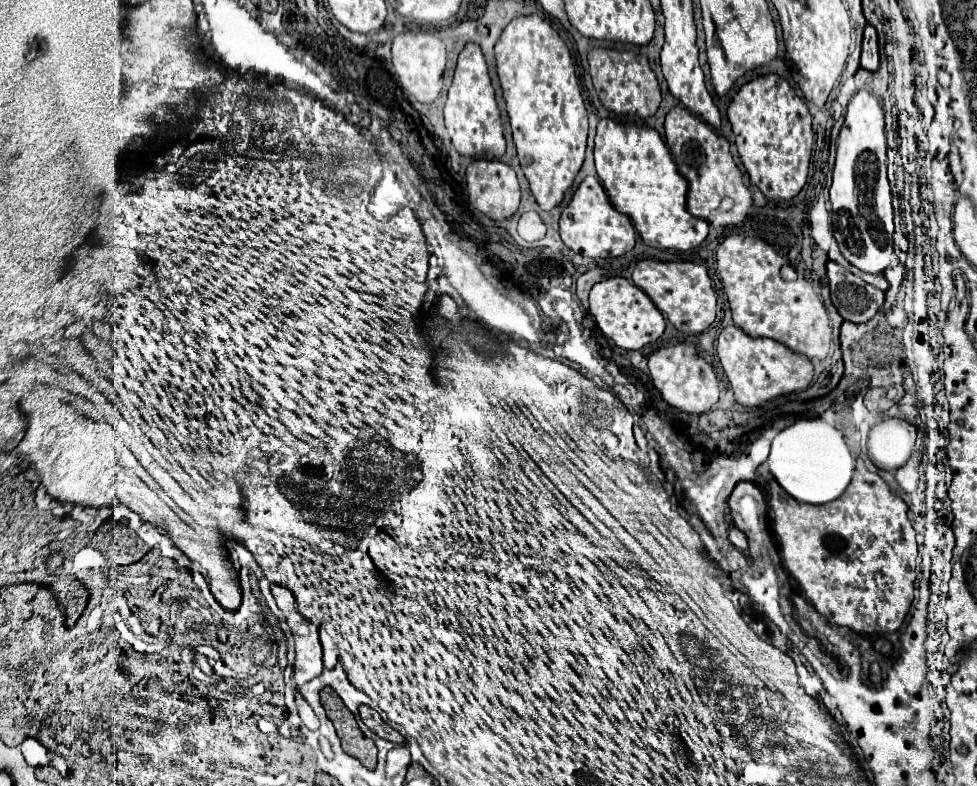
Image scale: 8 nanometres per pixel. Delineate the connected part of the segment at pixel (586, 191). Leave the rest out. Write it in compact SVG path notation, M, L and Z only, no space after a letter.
M587 176L581 182L577 192L573 194L573 200L563 210L559 224L561 224L561 240L565 242L565 246L587 258L619 258L629 250L633 250L637 238L637 232L629 216L623 216L613 208L605 188L593 176Z

